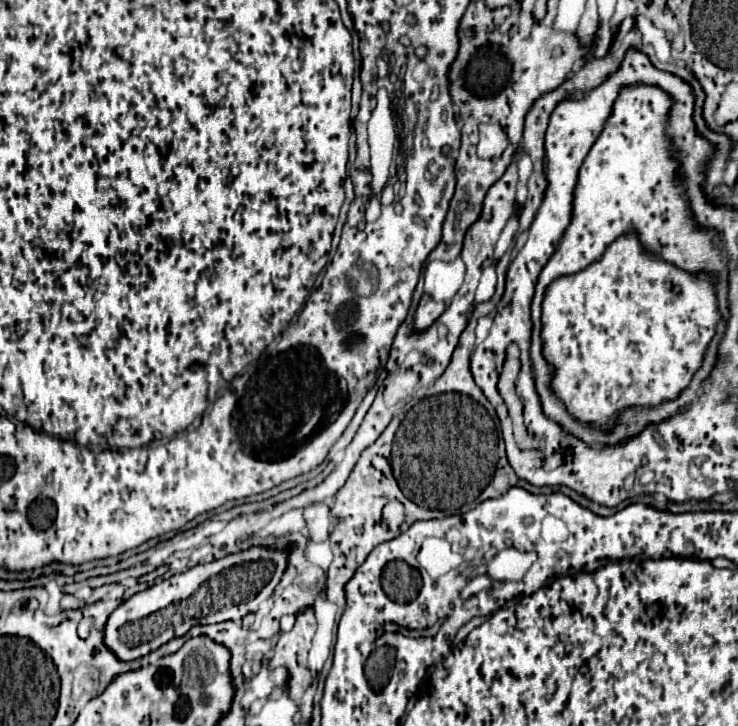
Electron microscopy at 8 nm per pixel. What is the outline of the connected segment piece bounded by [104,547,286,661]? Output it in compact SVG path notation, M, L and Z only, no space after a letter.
M252 547L218 561L196 565L186 573L164 579L150 589L132 595L114 609L106 621L104 643L122 661L140 659L174 637L186 635L194 625L220 621L240 621L246 613L258 611L258 605L272 597L274 587L286 571L286 555Z

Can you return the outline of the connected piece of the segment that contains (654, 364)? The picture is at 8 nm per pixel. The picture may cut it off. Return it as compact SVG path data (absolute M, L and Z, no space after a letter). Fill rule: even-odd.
M634 231L620 235L610 243L602 259L596 259L574 275L558 277L544 293L542 355L546 355L546 363L550 363L554 375L550 389L576 421L608 433L616 427L618 413L624 409L658 407L680 397L704 363L708 345L716 335L718 319L714 275L706 275L706 271L690 275L690 271L646 255ZM676 285L682 287L680 293L672 291Z

